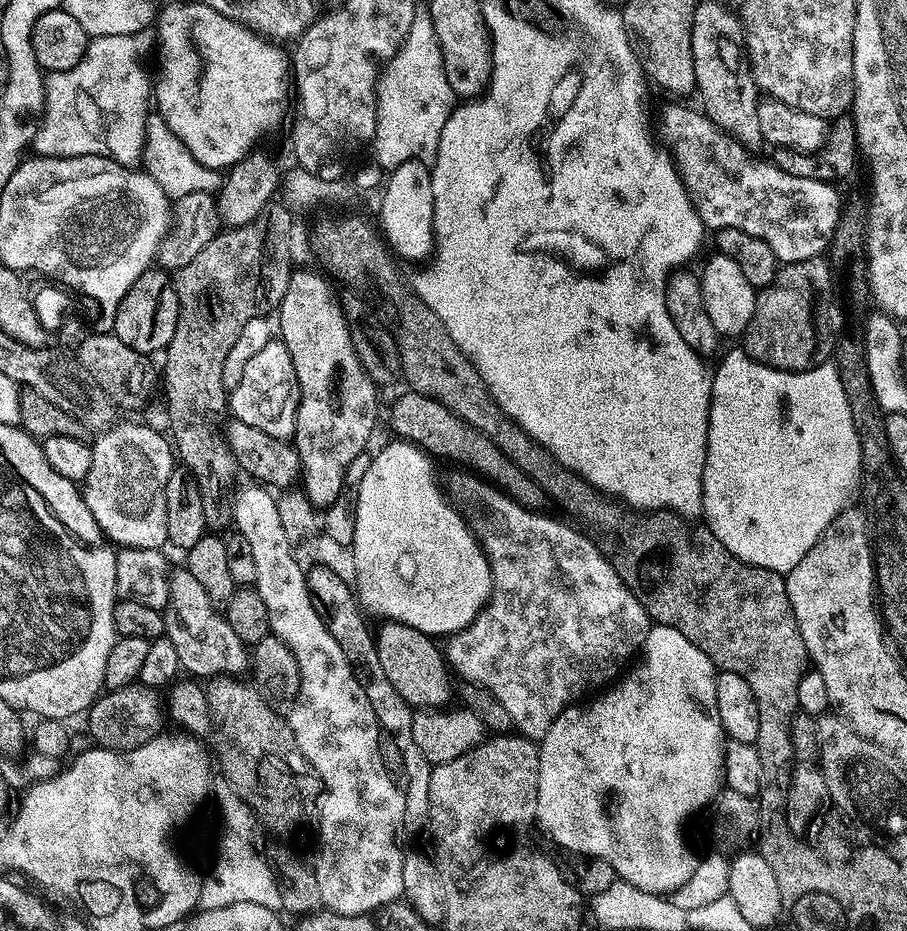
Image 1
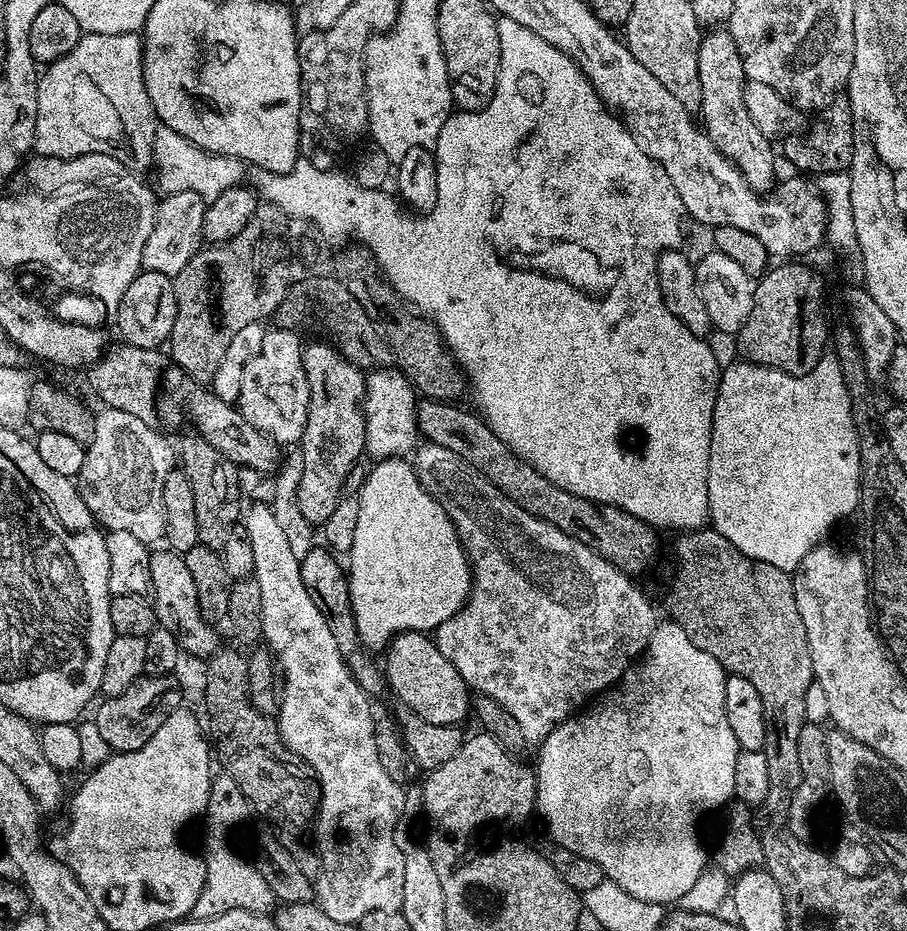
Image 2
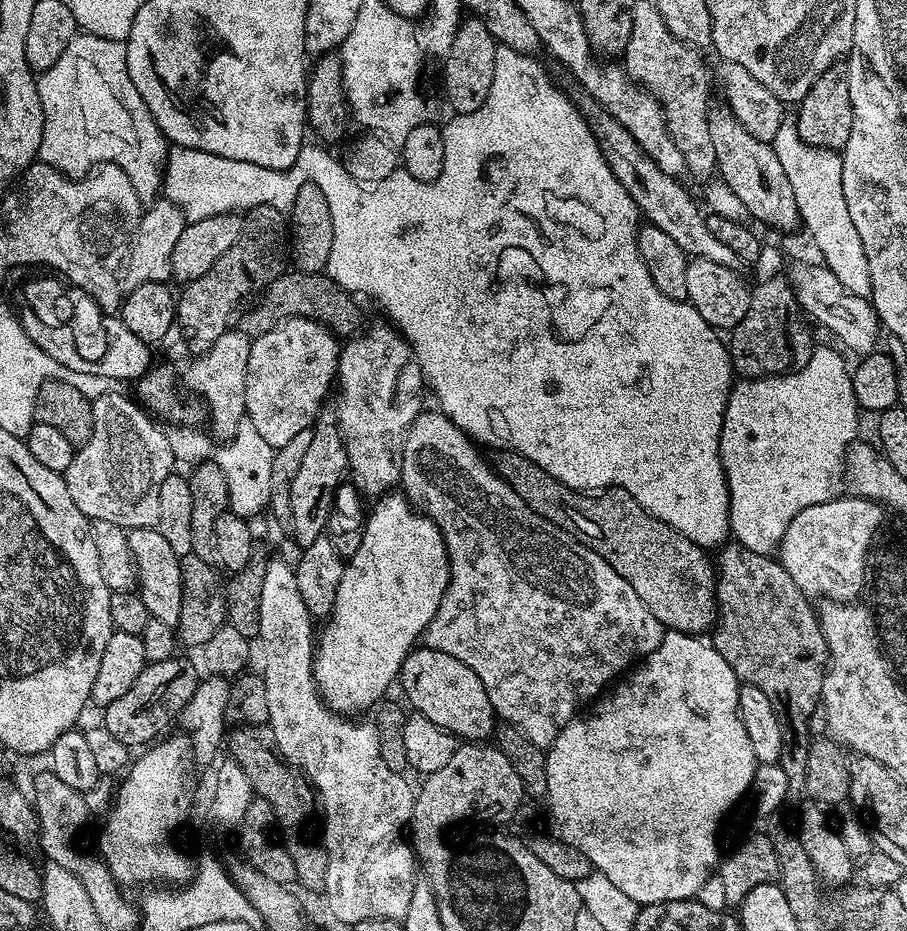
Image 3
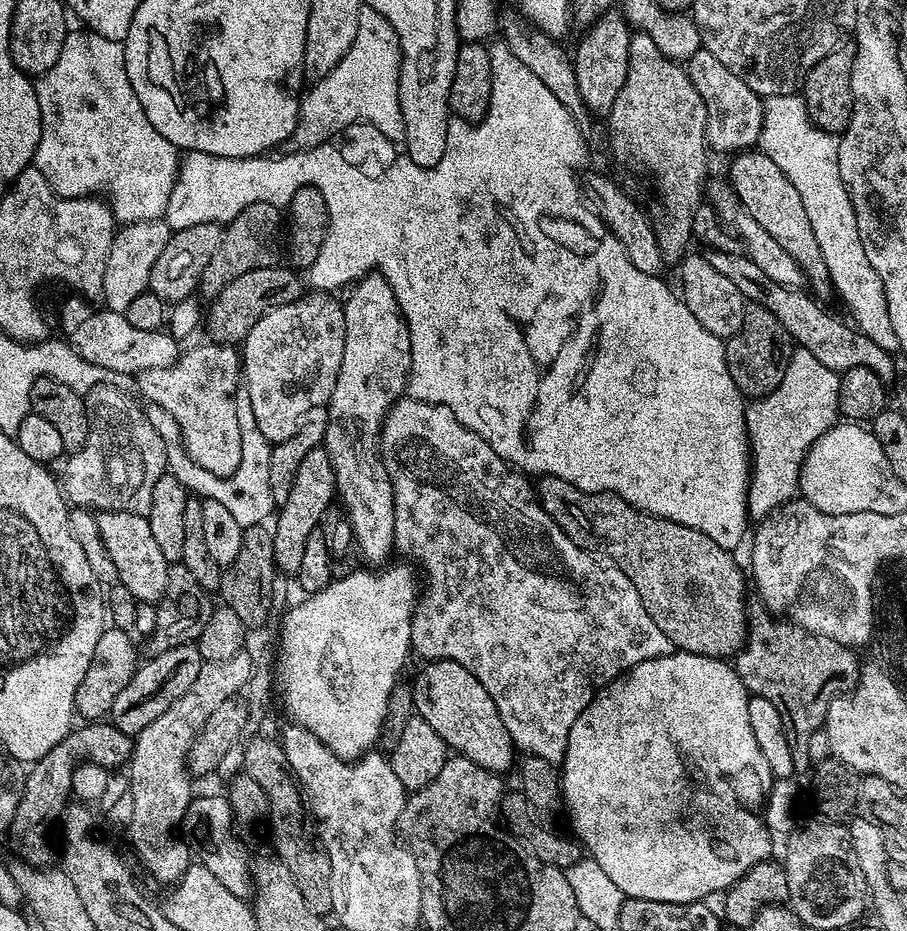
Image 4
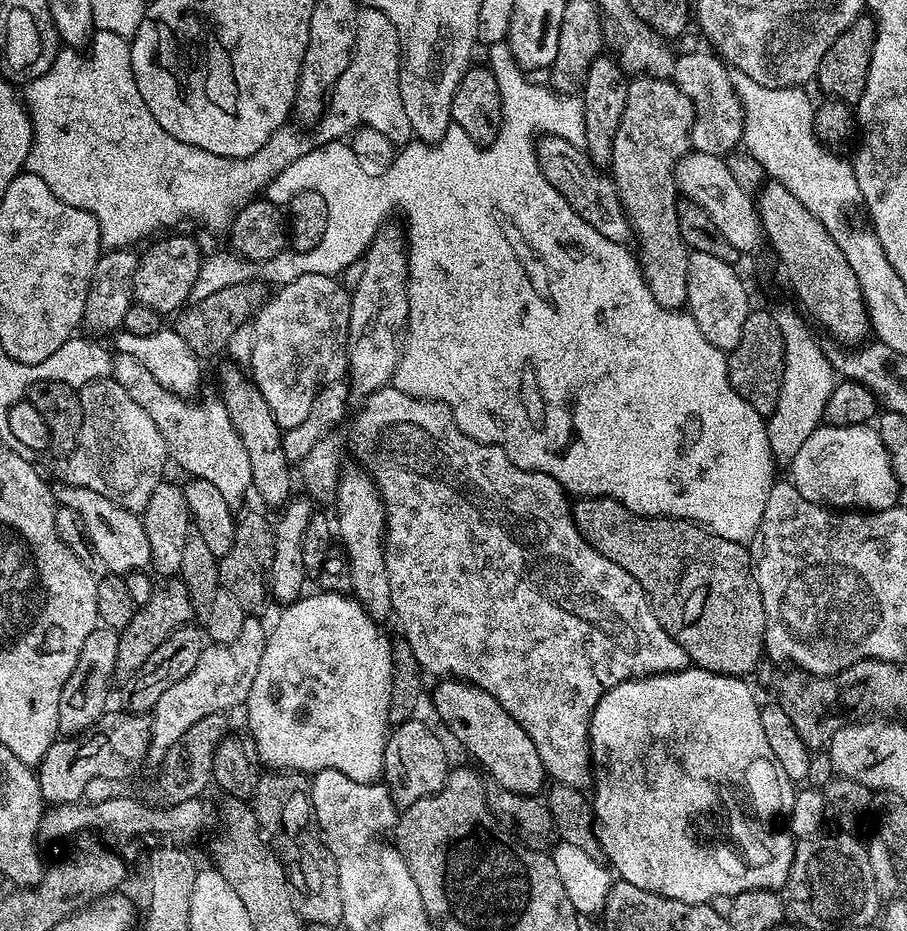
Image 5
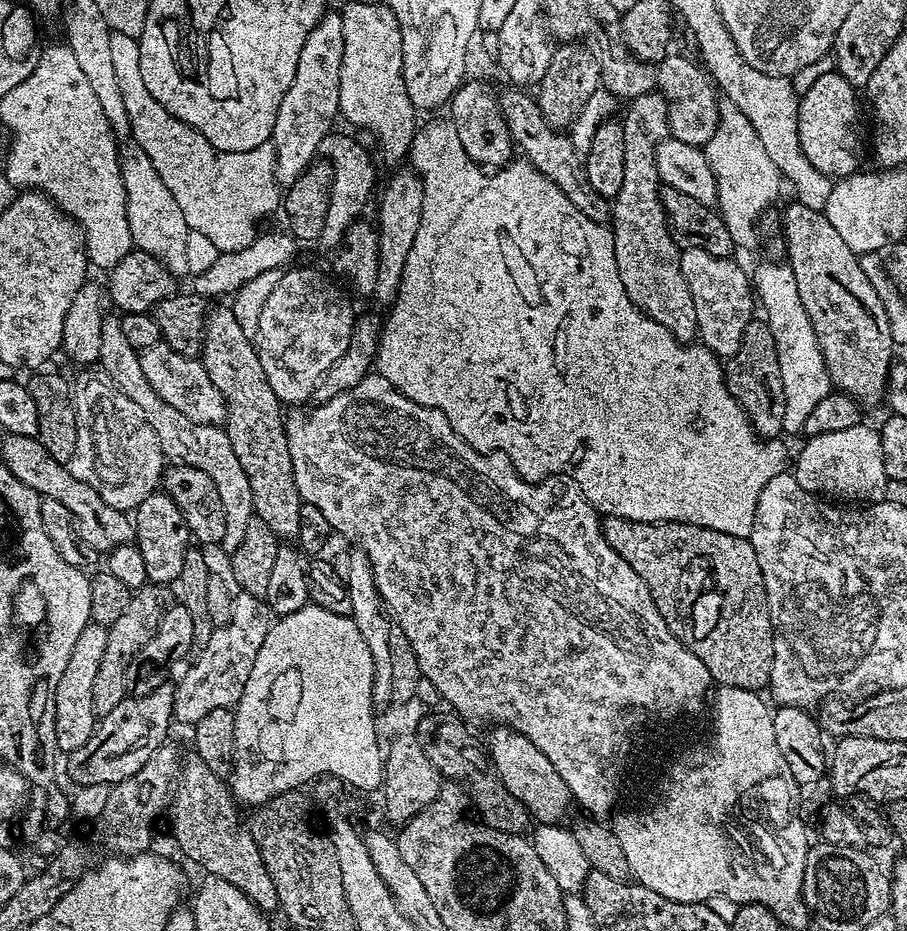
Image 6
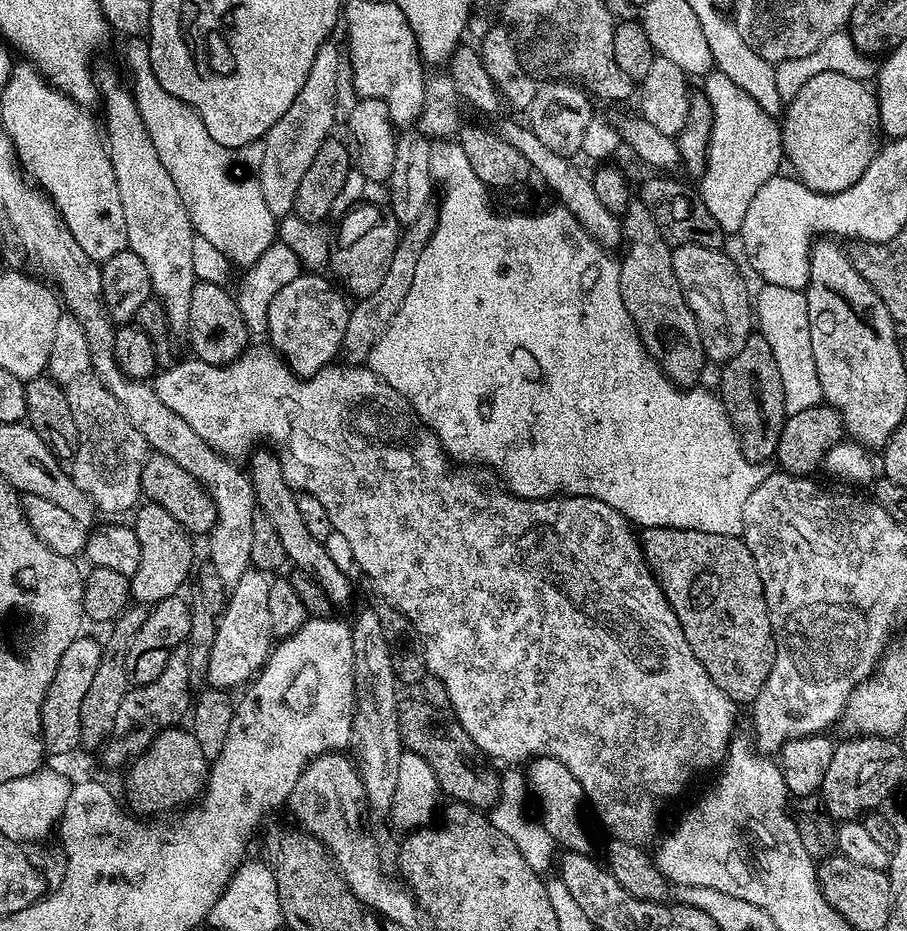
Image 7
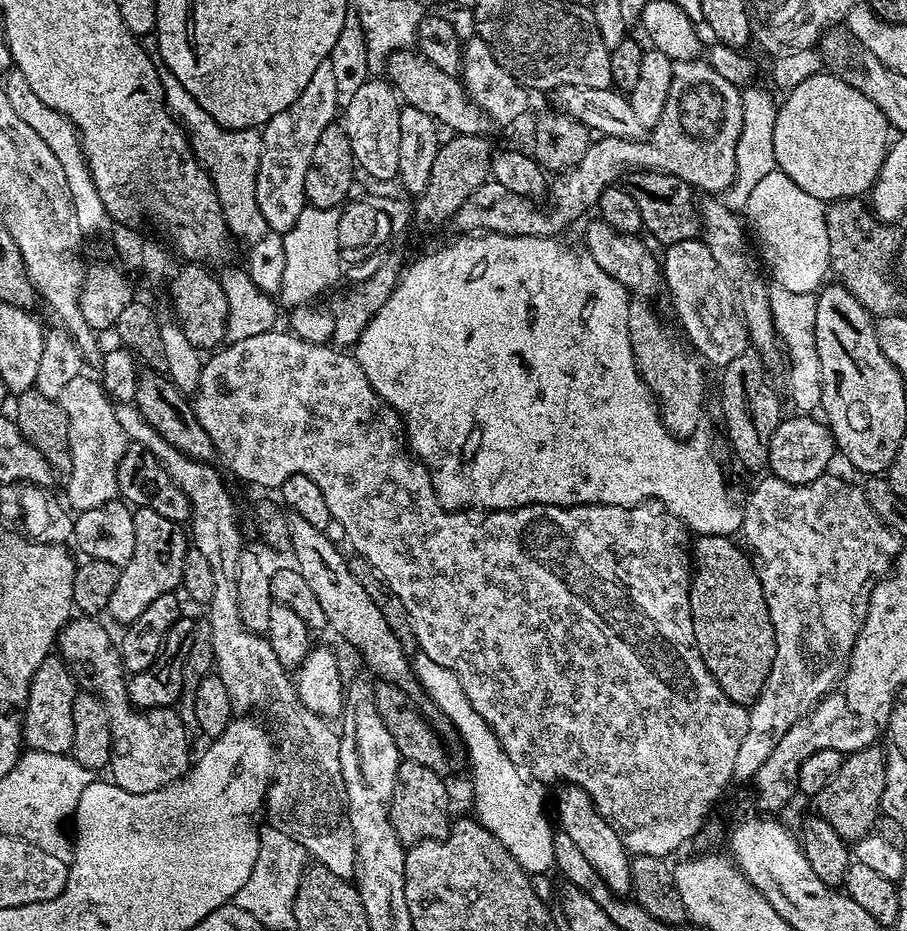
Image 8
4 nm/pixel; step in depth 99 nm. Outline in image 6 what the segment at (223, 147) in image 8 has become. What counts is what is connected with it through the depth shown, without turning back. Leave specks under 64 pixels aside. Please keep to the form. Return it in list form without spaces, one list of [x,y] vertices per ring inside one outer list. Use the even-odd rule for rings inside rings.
[[[110,34],[110,54],[114,54],[114,70],[118,74],[118,90],[122,90],[122,98],[126,102],[126,114],[130,117],[130,136],[135,143],[144,149],[144,153],[154,162],[154,170],[166,182],[166,190],[174,194],[174,202],[182,209],[182,218],[186,218],[186,226],[196,232],[204,240],[209,240],[216,247],[217,253],[246,250],[257,238],[256,223],[264,220],[272,211],[282,204],[282,188],[276,183],[276,151],[271,140],[262,142],[262,146],[254,146],[254,150],[245,152],[217,152],[215,146],[198,130],[186,126],[162,102],[154,102],[154,94],[146,90],[146,82],[142,82],[142,66],[140,65],[140,41],[130,34]]]

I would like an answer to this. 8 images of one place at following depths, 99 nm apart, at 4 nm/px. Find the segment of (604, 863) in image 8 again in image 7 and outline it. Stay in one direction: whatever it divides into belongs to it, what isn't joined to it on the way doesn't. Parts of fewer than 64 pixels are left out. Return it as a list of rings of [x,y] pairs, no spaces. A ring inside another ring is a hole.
[[[549,756],[535,757],[528,766],[528,770],[526,769],[527,787],[530,789],[531,799],[533,801],[536,799],[536,804],[540,807],[539,824],[549,832],[550,838],[561,849],[591,853],[592,840],[584,829],[583,818],[580,817],[580,807],[585,807],[586,797],[578,778],[574,778],[574,774],[570,774],[570,770],[562,766],[562,762]]]

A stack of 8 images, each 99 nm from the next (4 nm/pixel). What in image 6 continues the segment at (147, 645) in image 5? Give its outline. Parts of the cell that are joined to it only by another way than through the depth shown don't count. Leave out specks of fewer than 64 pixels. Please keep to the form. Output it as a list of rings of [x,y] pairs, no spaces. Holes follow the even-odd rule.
[[[147,583],[142,588],[133,591],[126,610],[122,610],[121,616],[107,625],[106,651],[102,653],[102,666],[98,666],[98,674],[94,678],[94,710],[97,717],[110,714],[118,702],[122,702],[129,695],[128,691],[128,667],[132,665],[132,659],[140,652],[150,638],[154,638],[154,630],[158,630],[158,622],[162,622],[162,614],[174,602],[171,587],[167,584]]]

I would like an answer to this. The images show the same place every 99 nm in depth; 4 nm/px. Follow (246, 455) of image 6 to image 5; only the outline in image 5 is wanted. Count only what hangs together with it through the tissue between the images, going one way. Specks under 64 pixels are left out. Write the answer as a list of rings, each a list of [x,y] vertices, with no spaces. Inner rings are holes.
[[[230,366],[220,372],[220,388],[226,410],[230,414],[230,422],[242,442],[246,446],[246,454],[250,457],[250,470],[252,471],[252,488],[260,495],[264,504],[283,506],[288,503],[292,492],[292,472],[290,463],[284,457],[281,448],[282,430],[276,425],[276,419],[270,414],[266,400],[257,390],[255,384],[247,375],[239,372],[239,367]]]

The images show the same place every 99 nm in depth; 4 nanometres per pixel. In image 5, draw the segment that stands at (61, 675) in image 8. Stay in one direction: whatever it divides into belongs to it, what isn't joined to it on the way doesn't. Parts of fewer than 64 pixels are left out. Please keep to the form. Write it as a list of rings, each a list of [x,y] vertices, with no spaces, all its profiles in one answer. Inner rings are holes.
[[[97,626],[82,645],[82,654],[78,654],[78,662],[70,678],[66,678],[66,686],[60,692],[58,702],[59,731],[65,737],[87,733],[106,715],[108,687],[114,684],[116,675],[119,637],[117,629]]]

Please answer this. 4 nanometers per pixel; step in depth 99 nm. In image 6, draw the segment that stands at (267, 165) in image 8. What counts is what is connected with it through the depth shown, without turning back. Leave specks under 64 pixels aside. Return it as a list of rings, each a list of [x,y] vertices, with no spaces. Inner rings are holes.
[[[325,11],[324,16],[310,30],[302,45],[302,55],[298,58],[298,70],[282,106],[278,106],[278,118],[272,131],[272,145],[276,151],[276,183],[287,186],[295,182],[317,159],[322,138],[326,138],[334,128],[332,123],[340,116],[338,86],[342,74],[342,18],[340,12]]]

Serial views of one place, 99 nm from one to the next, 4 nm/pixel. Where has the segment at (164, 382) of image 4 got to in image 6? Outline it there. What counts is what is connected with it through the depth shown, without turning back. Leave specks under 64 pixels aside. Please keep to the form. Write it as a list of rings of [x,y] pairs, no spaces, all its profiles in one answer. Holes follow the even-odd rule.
[[[116,314],[105,315],[102,322],[102,350],[100,351],[99,367],[104,367],[103,375],[114,385],[154,426],[154,434],[158,434],[158,442],[162,446],[165,457],[169,461],[194,466],[198,470],[210,474],[214,478],[214,486],[218,486],[218,495],[222,498],[222,506],[226,506],[226,534],[222,545],[223,551],[232,554],[246,535],[246,526],[252,516],[252,495],[250,482],[246,479],[246,470],[238,466],[238,458],[234,454],[234,446],[230,446],[230,438],[223,427],[214,424],[195,424],[182,410],[174,410],[170,402],[162,402],[158,394],[146,382],[146,374],[142,374],[140,365],[140,352],[126,342],[122,334],[120,316]]]

